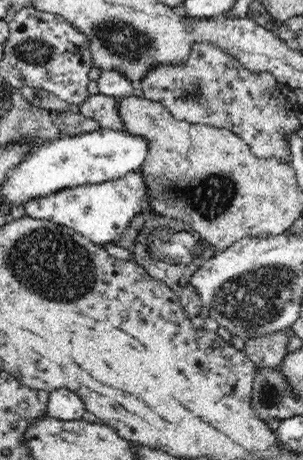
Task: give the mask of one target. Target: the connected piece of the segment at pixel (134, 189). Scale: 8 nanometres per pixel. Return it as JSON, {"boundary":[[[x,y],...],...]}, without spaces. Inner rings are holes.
{"boundary":[[[132,172],[120,179],[100,184],[64,188],[50,196],[30,200],[25,206],[26,214],[35,219],[51,220],[71,228],[96,244],[110,244],[122,238],[130,220],[140,212],[152,212],[142,172]]]}

